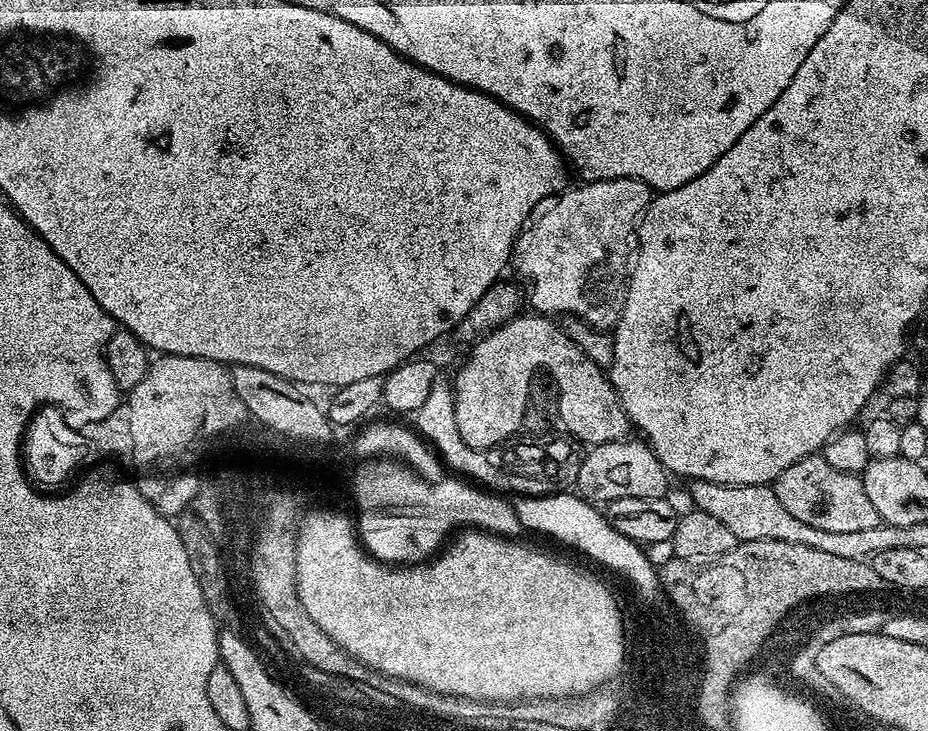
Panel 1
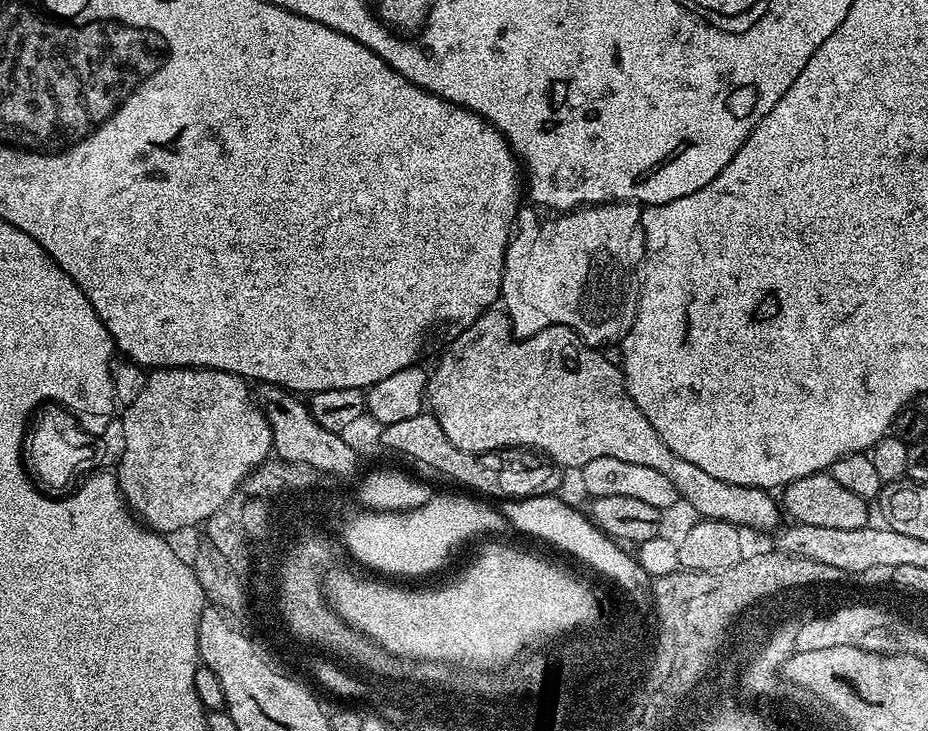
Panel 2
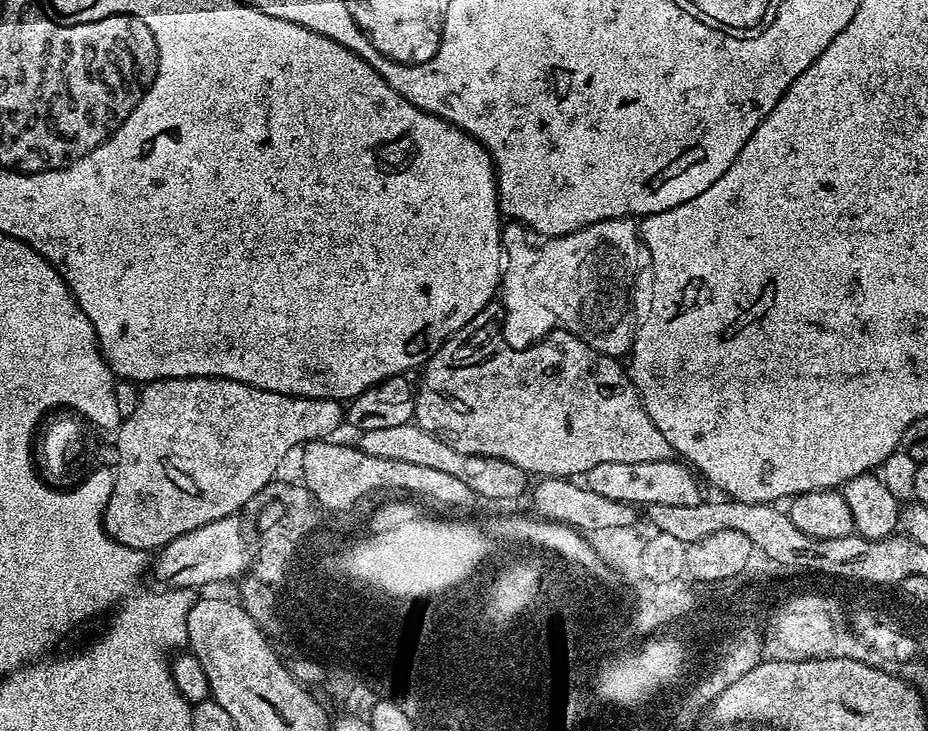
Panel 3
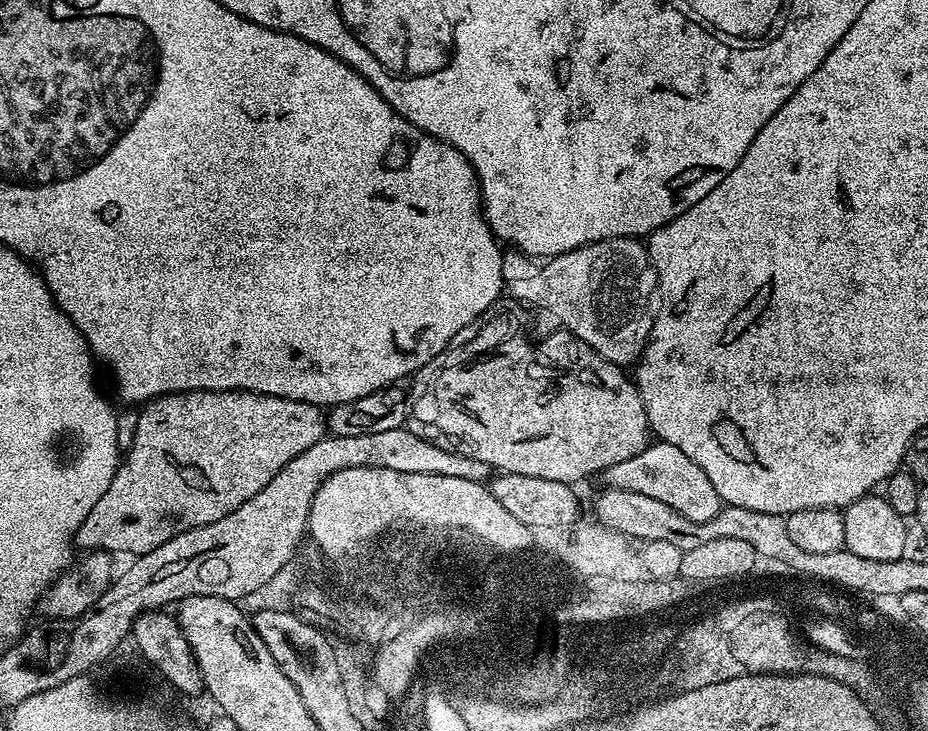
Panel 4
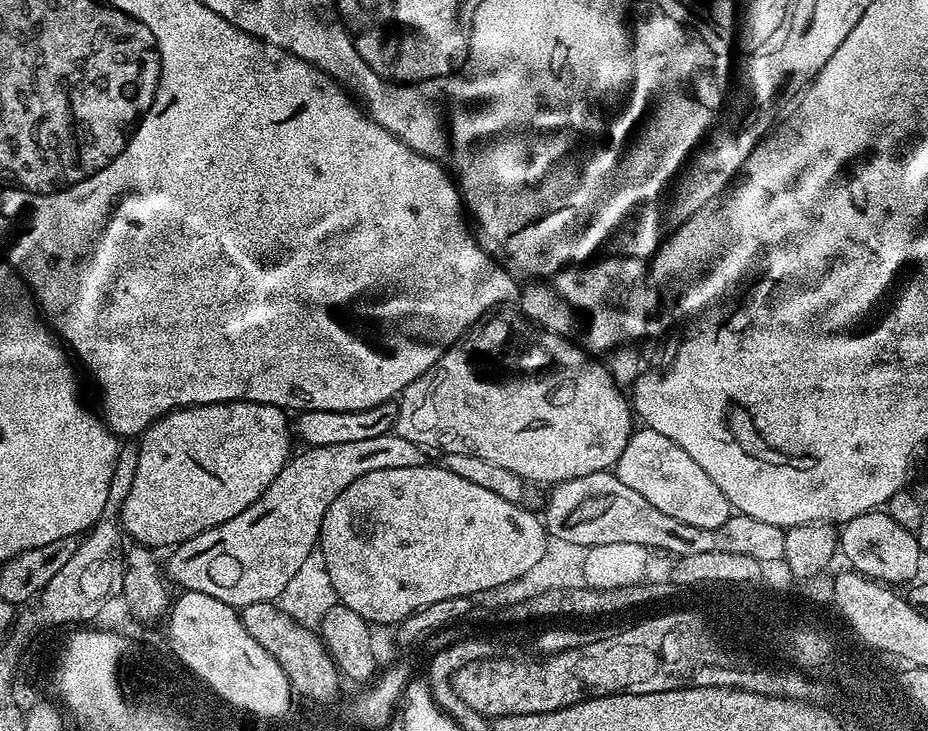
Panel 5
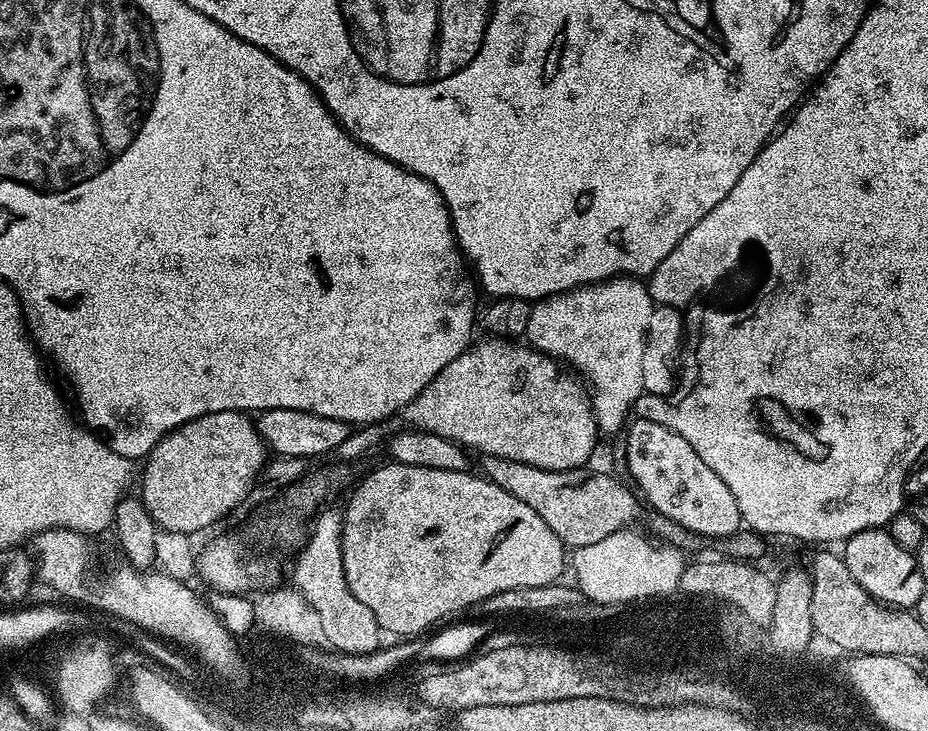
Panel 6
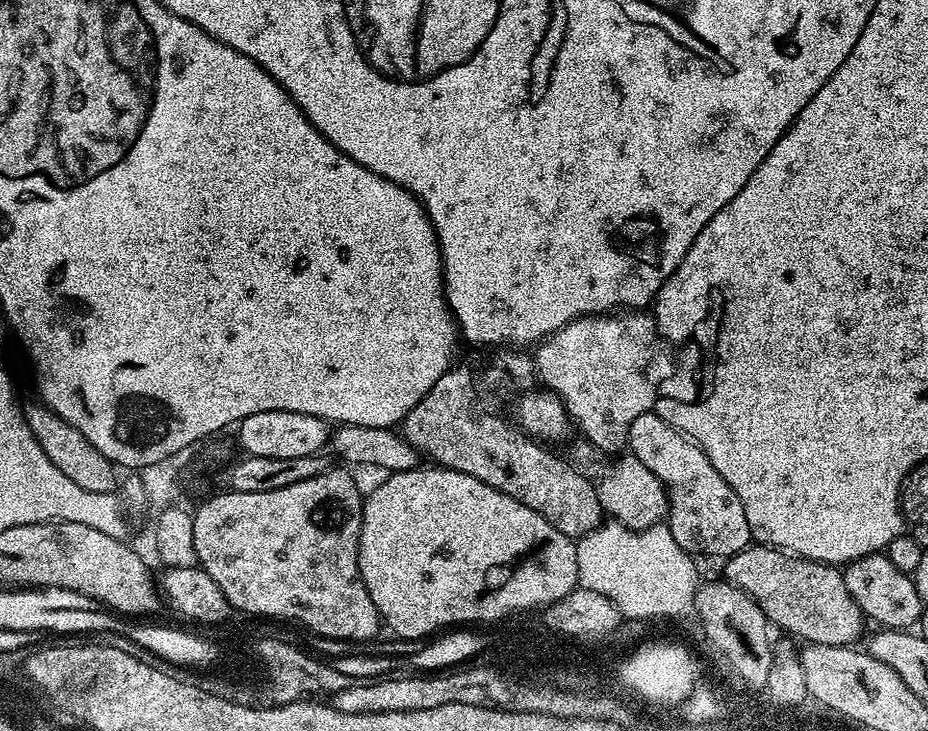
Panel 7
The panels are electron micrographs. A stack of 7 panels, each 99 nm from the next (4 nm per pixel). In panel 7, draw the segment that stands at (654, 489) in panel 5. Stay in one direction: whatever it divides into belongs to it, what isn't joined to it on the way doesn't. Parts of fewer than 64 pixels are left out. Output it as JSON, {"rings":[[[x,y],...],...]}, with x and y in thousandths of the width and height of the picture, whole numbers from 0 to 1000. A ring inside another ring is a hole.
{"rings":[[[706,561],[696,566],[688,566],[683,577],[679,577],[676,617],[688,627],[693,636],[707,648],[720,674],[720,703],[718,715],[722,731],[726,731],[726,741],[735,747],[735,752],[745,755],[747,762],[776,761],[783,763],[795,758],[811,743],[808,714],[804,714],[804,698],[800,698],[800,687],[791,670],[787,670],[787,659],[765,637],[765,627],[753,613],[742,596],[732,591],[722,577],[718,577]]]}

